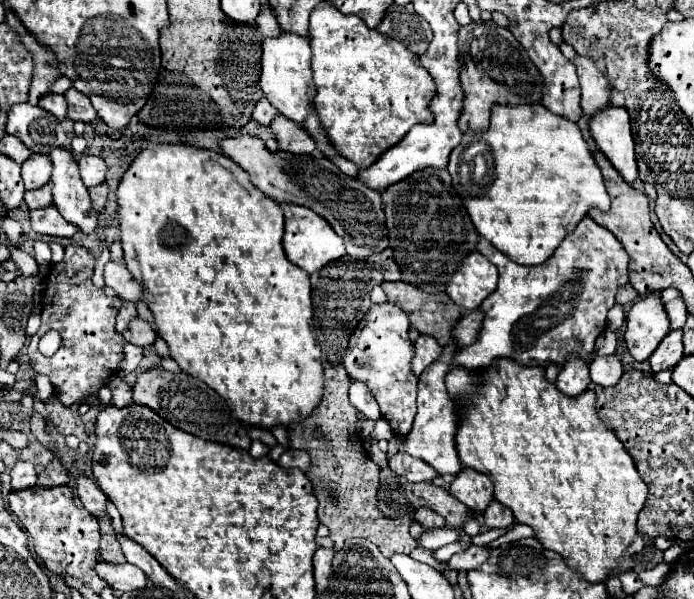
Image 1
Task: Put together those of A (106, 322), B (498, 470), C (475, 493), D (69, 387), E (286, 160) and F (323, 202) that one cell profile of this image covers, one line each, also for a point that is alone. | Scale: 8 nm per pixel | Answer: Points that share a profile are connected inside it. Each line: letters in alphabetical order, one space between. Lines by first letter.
A D
B
C
E F

